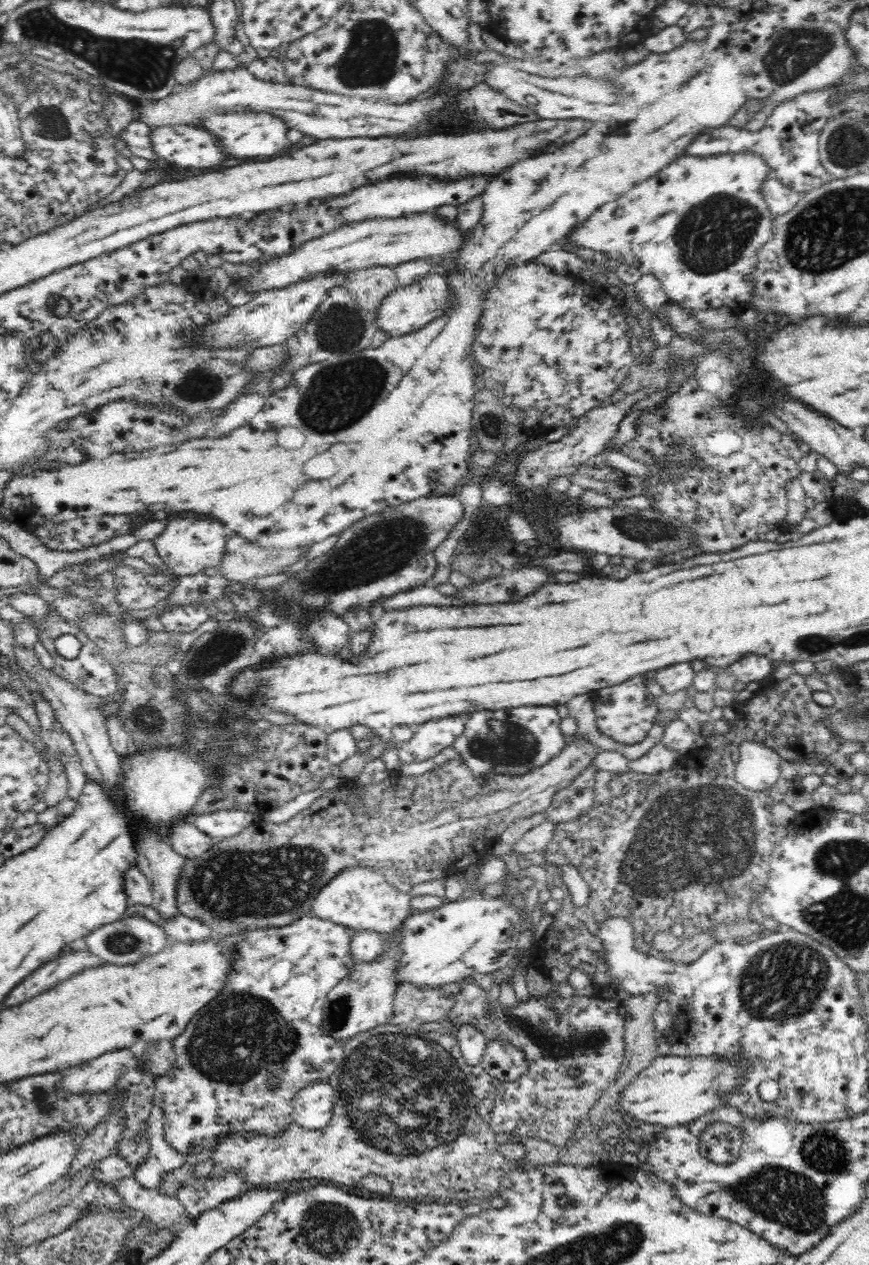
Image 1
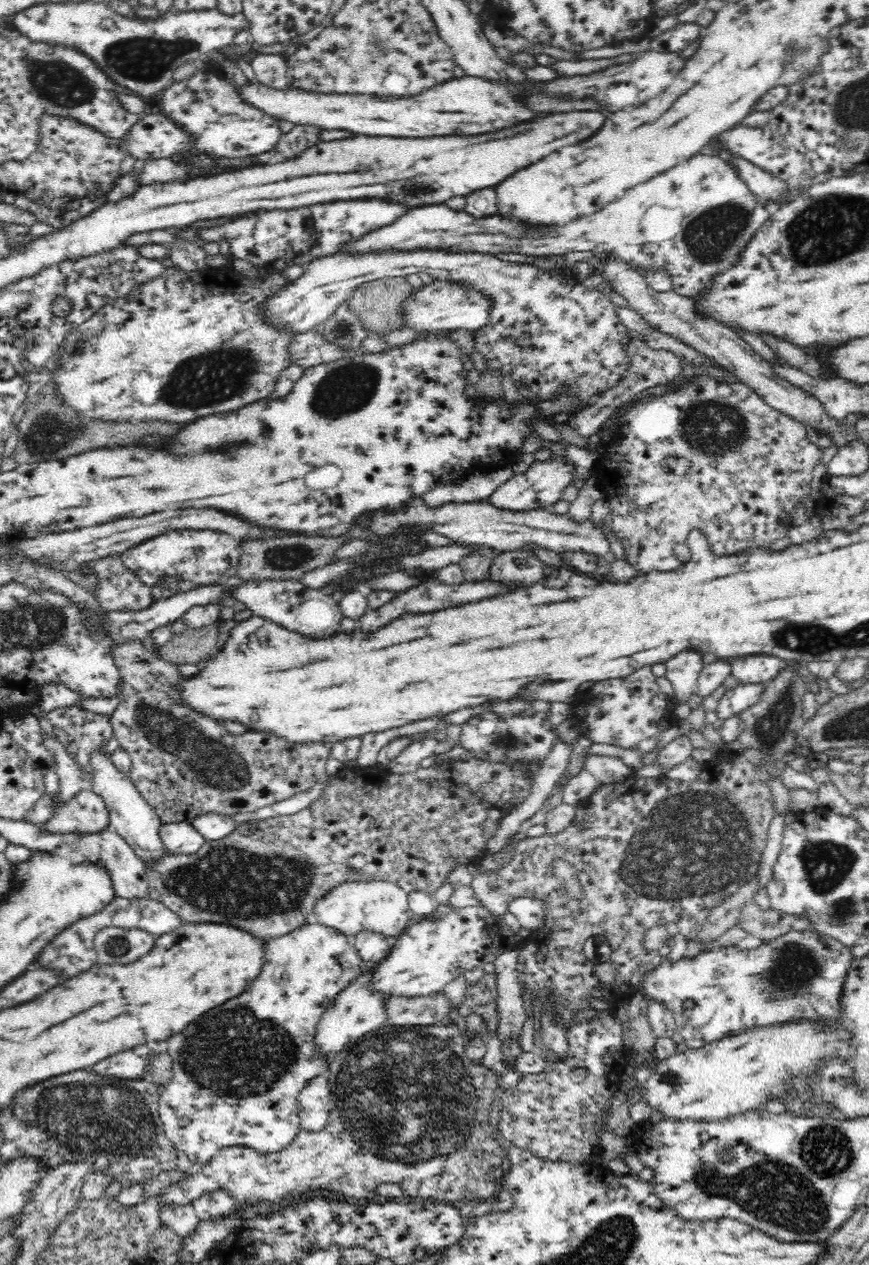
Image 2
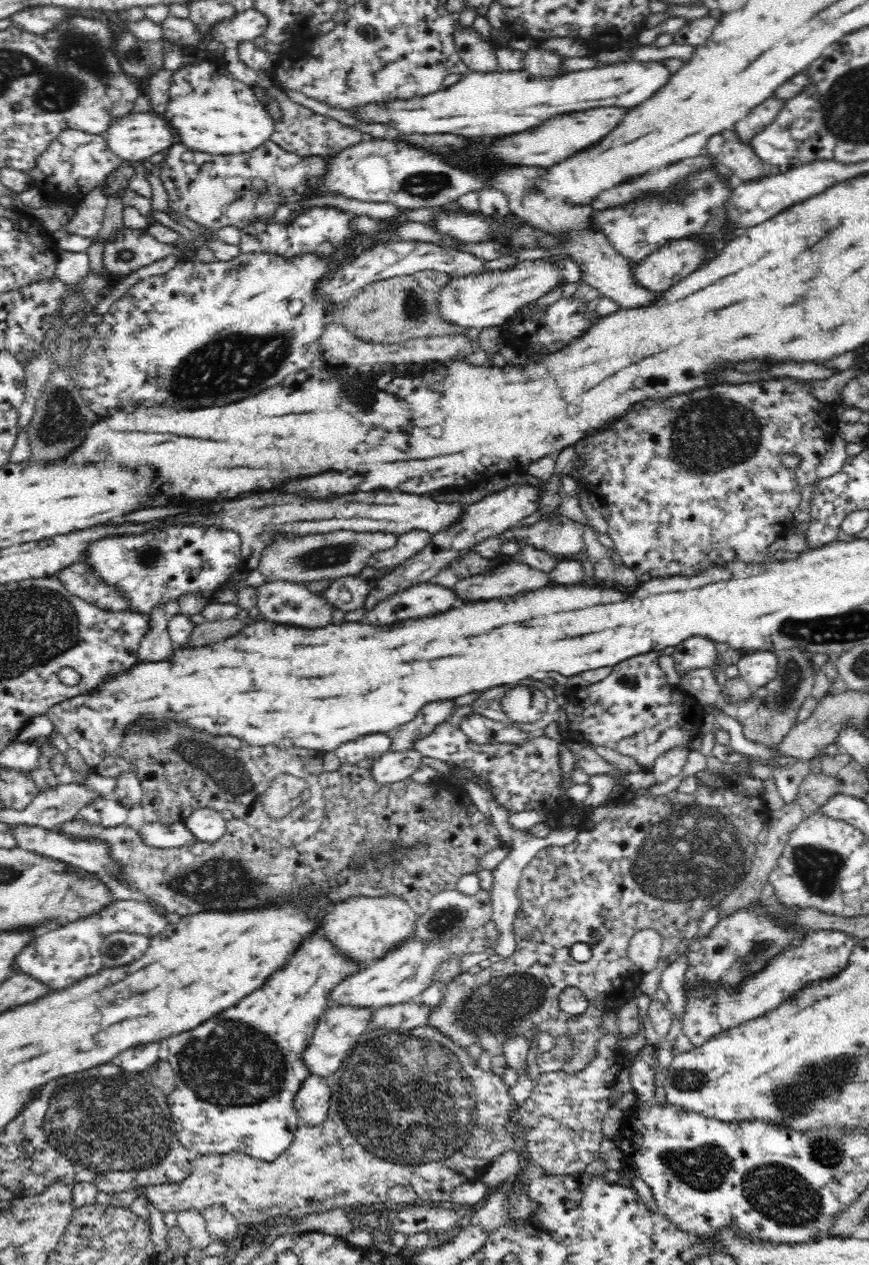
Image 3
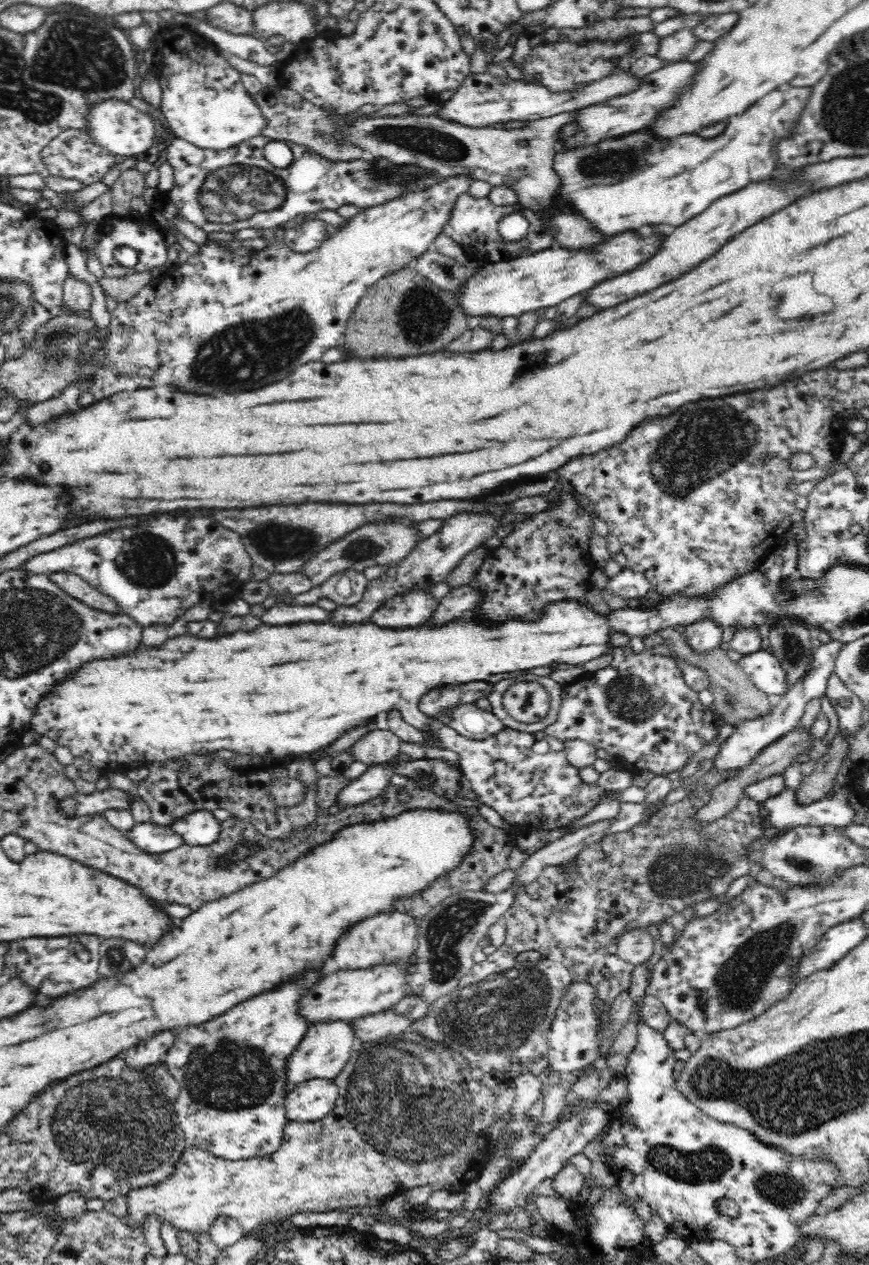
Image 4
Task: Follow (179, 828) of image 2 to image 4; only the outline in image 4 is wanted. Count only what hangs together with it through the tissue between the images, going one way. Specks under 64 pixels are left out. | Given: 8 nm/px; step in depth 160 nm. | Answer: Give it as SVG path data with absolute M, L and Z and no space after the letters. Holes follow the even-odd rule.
M152 822L135 823L127 832L128 838L144 852L160 854L184 844L181 836L168 825Z

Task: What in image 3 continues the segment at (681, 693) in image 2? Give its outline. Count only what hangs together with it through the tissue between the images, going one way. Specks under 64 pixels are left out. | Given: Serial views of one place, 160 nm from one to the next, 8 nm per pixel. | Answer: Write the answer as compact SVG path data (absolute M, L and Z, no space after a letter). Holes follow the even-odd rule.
M694 636L678 644L678 648L672 652L671 657L674 659L674 667L680 678L690 674L692 670L712 667L717 661L714 646L716 644L712 640L702 638L702 636Z

